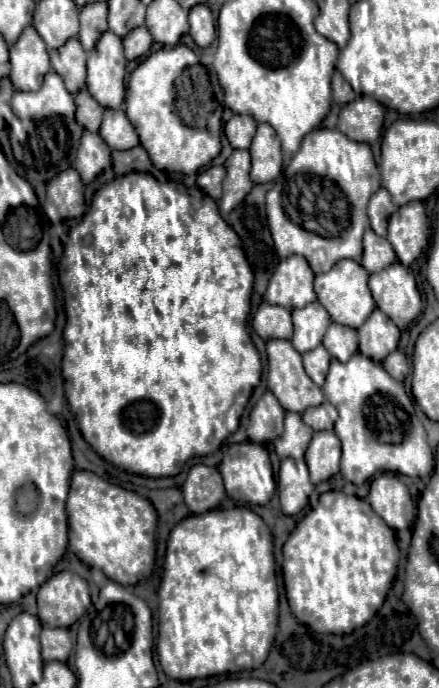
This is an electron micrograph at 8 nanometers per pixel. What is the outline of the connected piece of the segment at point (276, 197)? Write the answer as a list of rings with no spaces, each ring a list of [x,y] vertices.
[[[316,128],[304,138],[298,154],[314,154],[314,156],[308,156],[308,164],[306,164],[306,166],[310,166],[310,174],[332,180],[344,196],[328,198],[334,204],[334,212],[332,212],[334,220],[330,220],[330,224],[326,226],[326,232],[330,232],[330,234],[322,236],[316,232],[308,232],[294,220],[290,220],[290,216],[284,212],[284,204],[282,204],[282,194],[284,194],[282,180],[278,180],[274,184],[274,188],[266,194],[266,216],[268,216],[268,226],[270,226],[270,234],[272,234],[278,256],[288,258],[292,254],[300,254],[308,260],[314,274],[328,272],[338,260],[344,260],[344,258],[360,262],[362,234],[370,226],[368,216],[366,216],[366,206],[368,206],[370,196],[380,188],[380,170],[374,162],[370,146],[364,142],[348,140],[348,136],[344,136],[340,130]]]

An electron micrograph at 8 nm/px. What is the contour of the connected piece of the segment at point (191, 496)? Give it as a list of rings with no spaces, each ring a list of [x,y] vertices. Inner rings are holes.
[[[204,464],[192,466],[186,482],[182,484],[182,494],[192,514],[204,514],[218,508],[220,500],[224,498],[224,484],[218,468]]]

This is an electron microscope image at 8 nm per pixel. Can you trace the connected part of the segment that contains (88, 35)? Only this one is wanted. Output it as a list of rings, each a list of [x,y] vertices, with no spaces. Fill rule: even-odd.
[[[104,2],[86,4],[80,10],[80,34],[78,34],[78,38],[80,38],[86,52],[90,52],[94,48],[96,40],[108,30],[106,16],[108,16],[108,6]]]

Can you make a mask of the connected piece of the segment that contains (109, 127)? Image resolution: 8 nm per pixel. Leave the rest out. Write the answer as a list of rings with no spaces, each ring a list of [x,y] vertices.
[[[104,110],[100,136],[112,150],[128,150],[138,146],[138,134],[126,118],[124,110]]]

